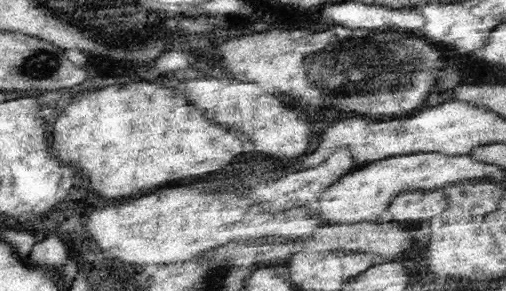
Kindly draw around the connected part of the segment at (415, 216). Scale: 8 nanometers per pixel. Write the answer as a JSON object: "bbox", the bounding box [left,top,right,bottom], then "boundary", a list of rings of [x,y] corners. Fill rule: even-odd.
{"bbox":[387,190,447,226],"boundary":[[[443,190],[435,192],[405,192],[395,196],[387,206],[391,214],[391,222],[395,224],[411,224],[419,226],[425,220],[435,218],[447,208],[447,200],[443,198]]]}

